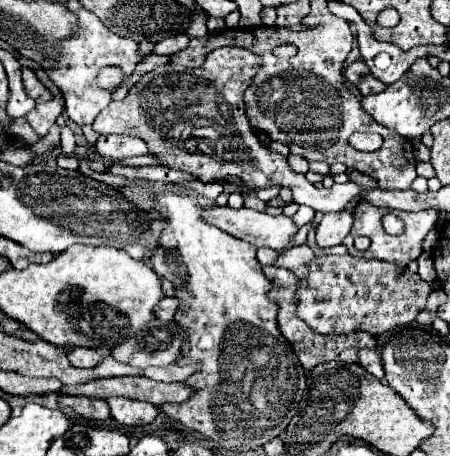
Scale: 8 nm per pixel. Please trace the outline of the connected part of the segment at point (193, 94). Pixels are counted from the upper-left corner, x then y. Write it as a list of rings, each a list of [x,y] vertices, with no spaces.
[[[221,47],[221,49],[211,51],[207,55],[203,67],[199,67],[195,71],[185,69],[185,67],[173,67],[173,65],[157,67],[155,71],[147,73],[137,85],[133,85],[123,101],[111,101],[93,121],[93,129],[99,135],[109,135],[109,133],[137,135],[149,145],[149,153],[159,157],[159,165],[185,171],[185,173],[193,175],[195,179],[199,179],[201,183],[213,183],[213,181],[221,181],[225,177],[239,177],[251,189],[253,187],[263,189],[263,187],[273,187],[273,185],[289,187],[289,189],[293,189],[295,203],[307,205],[315,211],[329,213],[329,211],[345,209],[345,205],[353,197],[359,195],[361,187],[357,187],[355,183],[349,181],[343,185],[335,183],[331,189],[323,189],[323,187],[319,189],[319,187],[311,185],[305,179],[305,175],[295,173],[289,167],[287,157],[283,157],[279,153],[271,153],[267,149],[267,145],[263,145],[257,139],[257,135],[245,115],[243,93],[251,85],[259,67],[261,67],[261,57],[257,57],[251,51],[241,49],[241,47]]]

